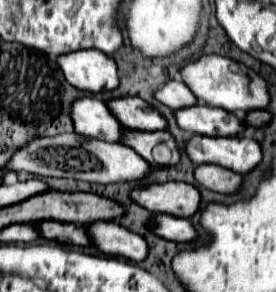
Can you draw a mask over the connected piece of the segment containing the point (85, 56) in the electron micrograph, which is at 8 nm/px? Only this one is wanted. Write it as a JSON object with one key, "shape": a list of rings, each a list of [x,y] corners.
{"shape":[[[78,51],[58,57],[62,73],[70,85],[88,93],[114,91],[118,87],[118,69],[112,57],[92,51]]]}

